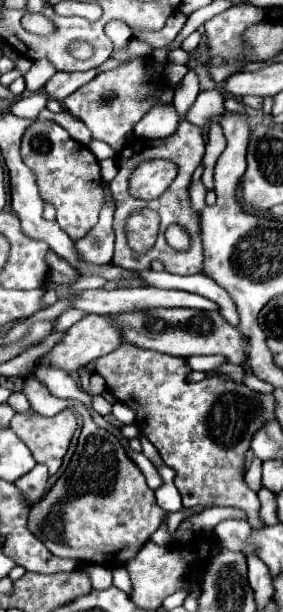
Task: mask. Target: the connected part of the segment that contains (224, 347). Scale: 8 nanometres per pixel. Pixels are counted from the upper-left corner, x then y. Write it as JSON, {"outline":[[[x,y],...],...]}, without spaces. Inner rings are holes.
{"outline":[[[148,309],[134,311],[116,317],[118,327],[122,329],[122,337],[132,345],[154,349],[160,353],[176,355],[176,357],[192,357],[195,355],[220,355],[230,359],[230,363],[244,365],[248,361],[248,349],[242,333],[232,327],[218,311],[196,311],[196,309]]]}

